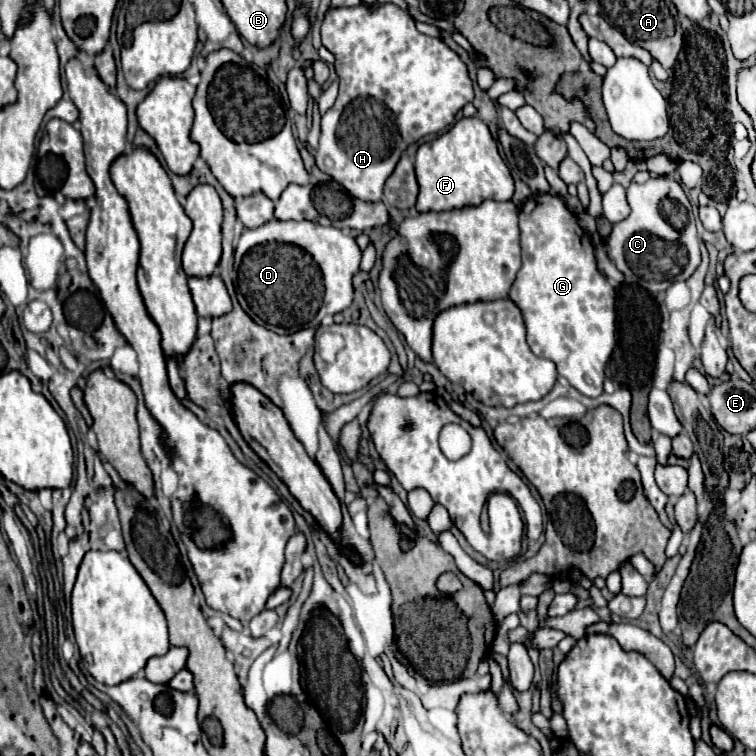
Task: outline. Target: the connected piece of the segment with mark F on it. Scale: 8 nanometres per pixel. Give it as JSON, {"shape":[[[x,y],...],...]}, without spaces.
{"shape":[[[472,116],[460,118],[446,134],[426,142],[416,152],[416,178],[420,194],[416,202],[418,212],[442,212],[462,208],[464,204],[480,204],[482,200],[510,200],[514,194],[514,180],[506,168],[496,138],[488,126]]]}

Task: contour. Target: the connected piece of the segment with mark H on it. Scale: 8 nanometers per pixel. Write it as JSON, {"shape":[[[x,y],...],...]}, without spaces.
{"shape":[[[360,2],[354,8],[330,6],[322,22],[322,46],[334,54],[338,98],[322,116],[316,166],[342,184],[354,198],[378,202],[382,198],[384,182],[392,174],[400,154],[422,136],[438,134],[450,126],[458,110],[474,100],[474,84],[468,76],[468,66],[446,42],[420,34],[414,20],[392,2],[376,8],[368,2]]]}

